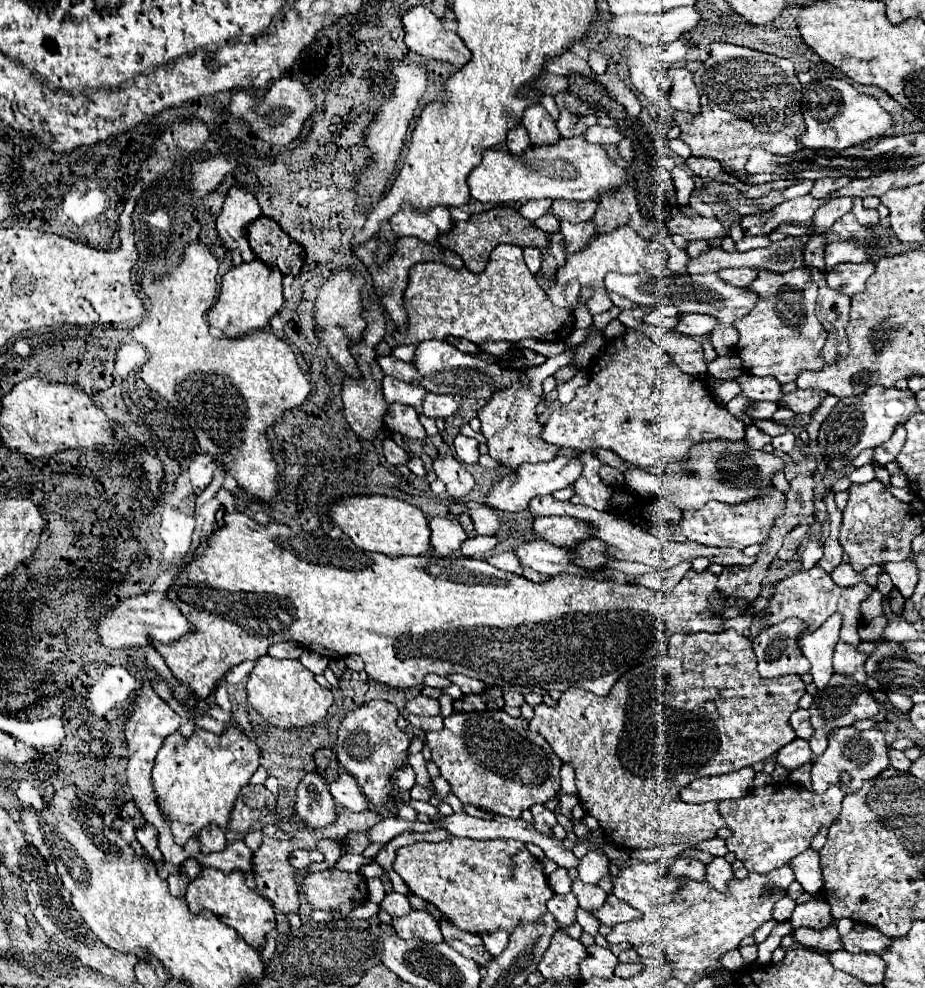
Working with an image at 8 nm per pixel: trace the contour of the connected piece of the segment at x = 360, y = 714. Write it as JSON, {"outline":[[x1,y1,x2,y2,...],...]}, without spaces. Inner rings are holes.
{"outline":[[368,701,362,707,346,713,338,727,338,741,336,741,336,753,340,765,356,777,362,793,368,797,368,801,374,807,382,807,390,801,390,793,394,793,394,785,390,783,390,775,396,767,404,765,408,755,410,739,404,731,396,725,398,709,388,701]]}

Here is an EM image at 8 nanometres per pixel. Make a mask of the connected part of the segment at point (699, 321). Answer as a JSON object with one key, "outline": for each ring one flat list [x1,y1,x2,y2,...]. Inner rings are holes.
{"outline":[[682,313,678,323,676,323,676,331,682,335,690,335,690,337,708,337,710,331,714,329,716,319,708,317,708,315,694,315,694,313]]}

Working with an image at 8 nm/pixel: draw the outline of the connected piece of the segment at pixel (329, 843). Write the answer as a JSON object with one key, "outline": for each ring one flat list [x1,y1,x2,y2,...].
{"outline":[[322,839,318,842,318,848,325,853,325,860,322,863,314,863,308,867,308,872,323,871,333,868,338,859,345,853,345,848,341,843,330,839]]}

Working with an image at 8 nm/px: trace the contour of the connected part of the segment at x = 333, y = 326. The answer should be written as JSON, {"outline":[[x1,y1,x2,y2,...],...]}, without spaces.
{"outline":[[342,267,334,277,330,277,318,295,316,301,316,325,318,325,318,337,332,353,334,361,352,377,358,377,356,363,348,351,352,341,360,341,360,333,364,331,364,317,362,317,362,303,360,303,360,291,364,287,364,279,350,269]]}

